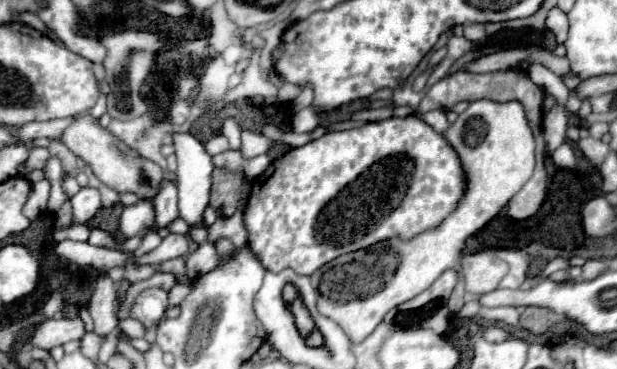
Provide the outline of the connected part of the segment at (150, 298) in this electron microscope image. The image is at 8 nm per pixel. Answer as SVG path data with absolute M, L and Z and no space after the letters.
M145 289L137 295L133 301L133 307L129 309L129 315L143 323L145 329L157 327L167 319L167 291L163 289Z

